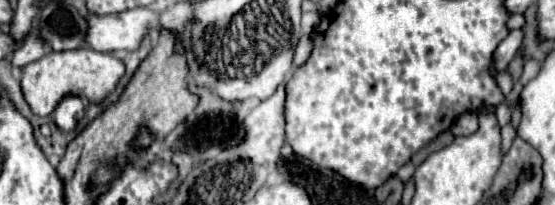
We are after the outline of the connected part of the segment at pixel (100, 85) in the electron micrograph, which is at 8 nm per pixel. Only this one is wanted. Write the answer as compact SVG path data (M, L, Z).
M79 46L75 50L61 50L61 52L51 50L41 60L35 60L21 68L21 90L35 114L49 116L57 106L57 100L61 100L61 96L67 96L69 92L85 96L89 102L101 102L109 92L113 92L123 72L125 66L119 58L95 52L93 48L87 46Z

